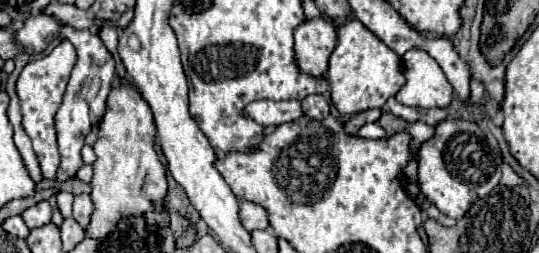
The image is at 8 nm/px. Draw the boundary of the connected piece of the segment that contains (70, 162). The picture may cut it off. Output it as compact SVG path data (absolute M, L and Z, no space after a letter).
M64 26L60 30L58 40L54 40L44 54L48 54L60 40L68 40L74 44L76 48L76 64L74 70L70 74L68 80L68 88L62 100L62 106L56 114L56 134L58 134L58 148L60 148L60 166L58 166L58 174L56 180L58 182L66 182L68 178L74 178L76 172L84 166L82 162L82 146L84 146L84 138L86 134L96 128L106 112L106 96L112 88L112 80L114 80L114 60L110 56L110 52L106 50L106 46L102 44L102 40L98 38L96 30L76 30L72 26Z

